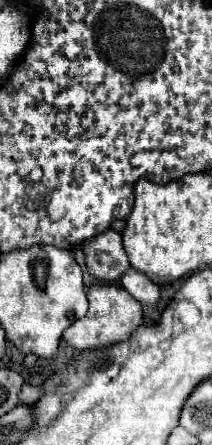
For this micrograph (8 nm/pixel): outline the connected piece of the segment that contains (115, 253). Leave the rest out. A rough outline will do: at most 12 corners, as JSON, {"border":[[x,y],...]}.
{"border":[[114,229],[84,243],[88,273],[114,283],[130,267]]}

